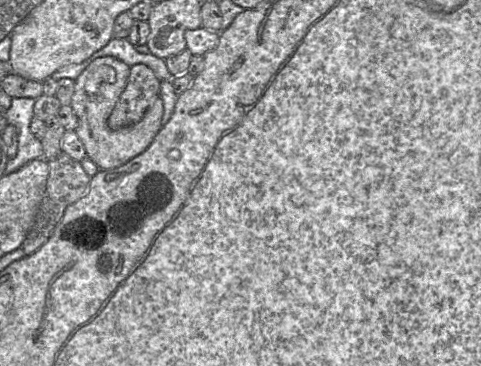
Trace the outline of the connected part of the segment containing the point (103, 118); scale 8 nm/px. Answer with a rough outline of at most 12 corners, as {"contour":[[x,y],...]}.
{"contour":[[93,60],[75,79],[71,106],[86,157],[99,169],[143,153],[162,128],[158,97],[143,118],[108,119],[130,66]]}

